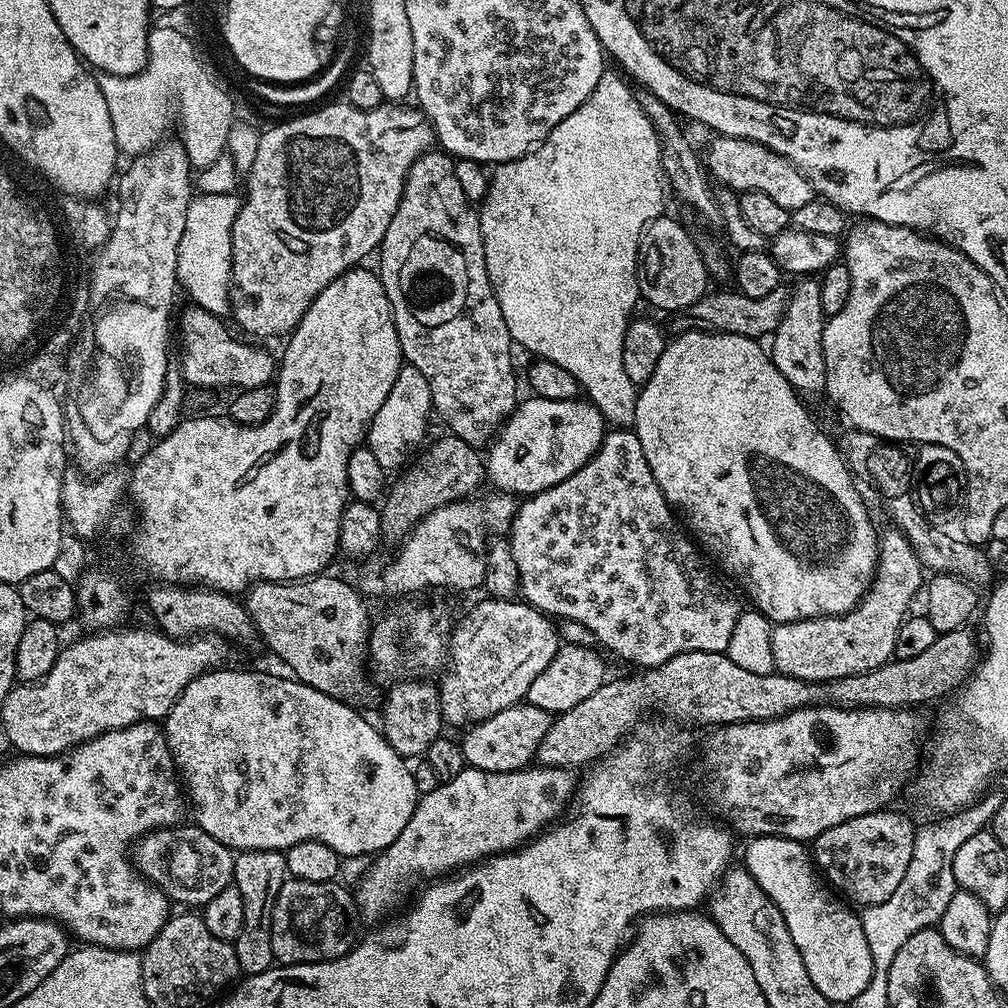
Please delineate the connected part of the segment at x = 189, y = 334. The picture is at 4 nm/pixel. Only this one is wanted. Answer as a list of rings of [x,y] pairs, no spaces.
[[[195,306],[180,316],[180,365],[178,371],[185,383],[196,388],[232,388],[240,390],[272,384],[278,371],[277,357],[272,357],[264,349],[243,339],[235,340],[228,333],[225,321]]]

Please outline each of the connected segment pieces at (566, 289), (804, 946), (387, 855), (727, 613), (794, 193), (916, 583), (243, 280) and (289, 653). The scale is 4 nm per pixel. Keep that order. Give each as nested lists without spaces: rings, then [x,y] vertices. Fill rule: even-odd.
[[[604,71],[602,78],[598,78],[598,86],[594,86],[594,94],[590,94],[590,98],[586,98],[586,102],[582,102],[582,106],[578,106],[578,110],[574,110],[570,118],[562,118],[562,122],[558,122],[558,126],[550,130],[547,138],[534,151],[523,156],[521,160],[511,160],[499,165],[491,173],[488,192],[484,195],[478,211],[480,233],[484,239],[486,270],[494,294],[498,298],[498,306],[502,306],[502,318],[506,318],[506,330],[510,330],[513,345],[520,347],[521,344],[526,351],[533,352],[533,357],[554,362],[554,366],[562,366],[566,374],[574,374],[574,378],[580,383],[583,395],[600,410],[600,413],[616,412],[616,420],[628,420],[628,416],[635,420],[636,411],[632,408],[632,393],[638,388],[630,382],[630,378],[626,378],[626,370],[622,370],[622,342],[626,338],[629,319],[635,313],[632,311],[635,310],[636,303],[641,303],[642,300],[636,277],[640,239],[644,231],[659,216],[665,215],[666,181],[658,134],[650,118],[646,118],[637,93],[635,91],[632,93],[628,89],[629,81],[619,71],[616,72]]]
[[[753,836],[747,843],[744,848],[743,867],[748,869],[754,882],[762,886],[774,906],[778,906],[786,922],[786,930],[790,930],[790,938],[794,938],[798,954],[802,954],[802,962],[806,966],[806,974],[810,974],[810,982],[814,982],[814,986],[818,986],[818,990],[826,994],[826,998],[832,1001],[833,1005],[848,1004],[859,996],[861,999],[867,993],[872,977],[872,959],[870,946],[866,942],[866,930],[862,930],[859,915],[855,911],[852,913],[853,909],[839,895],[834,894],[831,887],[826,886],[813,861],[811,851],[801,841],[781,836]]]
[[[465,766],[462,774],[437,784],[434,790],[430,790],[430,794],[417,799],[414,814],[410,822],[406,822],[402,834],[398,834],[398,838],[394,838],[394,842],[390,842],[390,846],[371,861],[373,864],[369,866],[368,873],[360,880],[360,889],[355,889],[357,909],[365,917],[387,917],[391,913],[388,911],[407,894],[408,887],[419,876],[440,878],[465,866],[479,864],[489,856],[511,852],[527,844],[553,822],[561,819],[565,811],[564,803],[573,799],[578,788],[577,777],[572,776],[575,775],[567,768],[529,766],[519,768],[517,772],[487,772]]]
[[[617,427],[615,430],[605,431],[604,440],[600,443],[598,451],[577,472],[570,474],[570,478],[566,478],[534,496],[527,497],[517,507],[516,516],[512,520],[510,543],[514,562],[517,563],[518,592],[523,603],[531,604],[539,612],[552,618],[582,622],[582,626],[586,626],[586,630],[590,630],[594,634],[596,644],[601,649],[609,648],[618,659],[625,660],[628,664],[637,664],[635,666],[637,669],[657,668],[662,666],[662,662],[666,662],[678,654],[686,654],[694,650],[728,651],[730,634],[734,632],[734,622],[738,622],[742,605],[736,601],[735,594],[708,569],[707,562],[700,557],[701,549],[693,543],[689,533],[678,523],[672,507],[666,502],[666,498],[646,462],[642,442],[638,442],[635,431],[629,430],[627,427]]]
[[[716,134],[711,138],[713,140],[708,148],[708,156],[706,152],[706,168],[711,179],[721,189],[728,189],[737,194],[761,192],[766,194],[766,198],[774,198],[774,202],[778,202],[778,206],[782,206],[789,213],[799,210],[801,206],[806,206],[806,202],[814,199],[812,183],[788,159],[779,156],[774,150],[753,140],[733,136]]]
[[[892,526],[889,529],[889,532],[879,533],[876,574],[864,599],[854,608],[841,616],[816,616],[812,620],[795,620],[773,627],[772,649],[780,675],[823,682],[866,674],[893,659],[898,626],[909,615],[908,607],[915,596],[917,599],[926,572],[899,528]]]
[[[381,103],[378,108],[356,108],[353,104],[328,104],[317,112],[308,112],[305,116],[296,116],[285,124],[276,124],[259,133],[257,154],[253,165],[246,171],[248,178],[248,193],[243,193],[242,203],[238,210],[238,218],[234,218],[232,227],[232,310],[231,319],[236,319],[236,324],[245,332],[248,338],[255,338],[264,342],[267,336],[287,337],[298,326],[306,310],[314,302],[317,294],[330,283],[337,280],[342,273],[350,268],[355,268],[368,255],[379,249],[384,240],[386,226],[390,226],[390,218],[394,218],[394,210],[398,210],[398,202],[402,198],[404,179],[414,166],[414,162],[423,152],[429,151],[434,144],[434,133],[428,119],[424,117],[419,107],[404,108],[408,106],[393,106],[391,103]]]
[[[317,574],[291,582],[261,580],[259,584],[253,584],[247,589],[242,603],[259,639],[268,643],[269,650],[289,668],[287,671],[295,679],[314,690],[322,690],[335,700],[357,702],[368,692],[364,672],[366,676],[370,616],[368,620],[365,597],[349,581],[348,585],[346,581],[328,575]]]

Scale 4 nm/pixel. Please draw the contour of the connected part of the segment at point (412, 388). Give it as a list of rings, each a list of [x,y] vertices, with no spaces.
[[[410,363],[401,365],[398,377],[390,388],[390,394],[372,419],[366,437],[366,446],[386,472],[405,467],[413,454],[423,445],[428,416],[431,417],[432,409],[429,382],[414,365]]]

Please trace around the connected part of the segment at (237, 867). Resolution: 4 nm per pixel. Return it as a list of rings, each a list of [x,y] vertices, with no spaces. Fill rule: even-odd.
[[[274,850],[241,851],[234,862],[232,882],[242,894],[242,930],[234,942],[238,966],[245,977],[262,974],[273,967],[272,943],[270,942],[270,922],[274,914],[274,902],[278,890],[282,890],[284,881],[289,879],[284,852]]]

